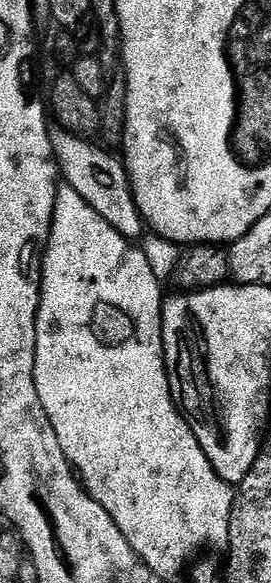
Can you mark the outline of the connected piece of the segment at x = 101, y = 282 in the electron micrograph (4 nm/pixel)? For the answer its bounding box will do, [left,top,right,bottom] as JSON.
[35,209,235,562]

